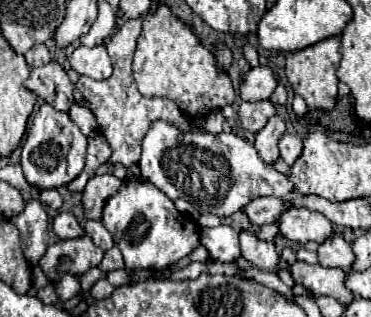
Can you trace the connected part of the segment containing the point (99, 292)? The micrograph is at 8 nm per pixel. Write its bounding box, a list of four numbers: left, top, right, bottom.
[91,279,115,299]

